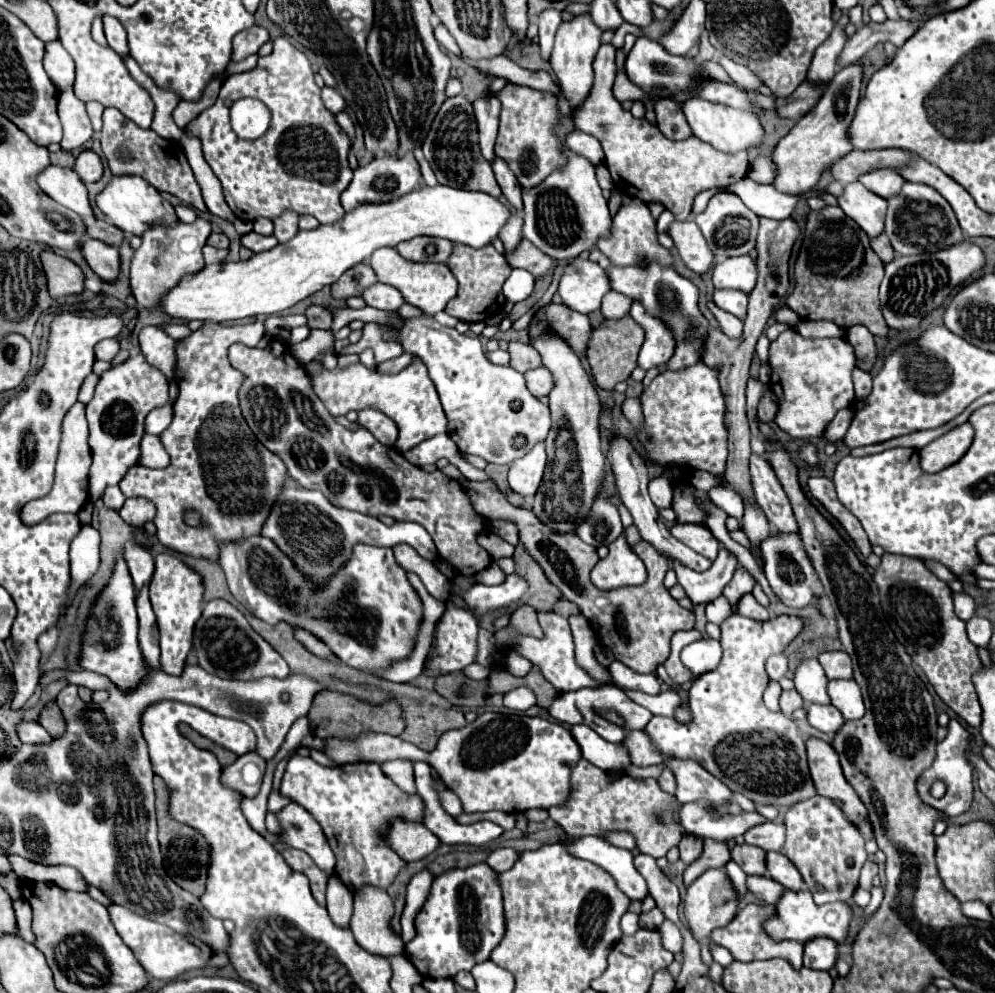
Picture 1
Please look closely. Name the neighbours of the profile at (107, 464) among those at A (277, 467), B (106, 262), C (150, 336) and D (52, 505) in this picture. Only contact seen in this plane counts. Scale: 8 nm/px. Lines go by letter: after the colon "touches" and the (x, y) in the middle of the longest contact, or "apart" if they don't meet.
A: touches (125, 472)
B: apart
C: touches (154, 366)
D: touches (88, 438)

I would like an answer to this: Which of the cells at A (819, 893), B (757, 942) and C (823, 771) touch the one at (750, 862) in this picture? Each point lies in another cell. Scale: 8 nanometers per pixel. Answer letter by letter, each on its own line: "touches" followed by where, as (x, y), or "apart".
A: apart
B: apart
C: apart

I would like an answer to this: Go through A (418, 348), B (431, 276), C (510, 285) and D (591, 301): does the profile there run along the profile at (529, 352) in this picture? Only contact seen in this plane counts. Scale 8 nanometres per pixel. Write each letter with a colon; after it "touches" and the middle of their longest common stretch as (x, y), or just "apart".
A: touches (515, 369)
B: apart
C: apart
D: apart

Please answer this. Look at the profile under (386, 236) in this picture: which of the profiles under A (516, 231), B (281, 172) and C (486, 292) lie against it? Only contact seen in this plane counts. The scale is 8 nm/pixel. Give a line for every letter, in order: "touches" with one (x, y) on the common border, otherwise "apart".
A: touches (504, 224)
B: touches (334, 222)
C: touches (472, 246)

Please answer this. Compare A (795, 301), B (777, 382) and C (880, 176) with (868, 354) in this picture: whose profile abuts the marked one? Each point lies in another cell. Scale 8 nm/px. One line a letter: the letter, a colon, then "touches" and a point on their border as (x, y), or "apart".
A: touches (865, 326)
B: touches (853, 348)
C: apart

